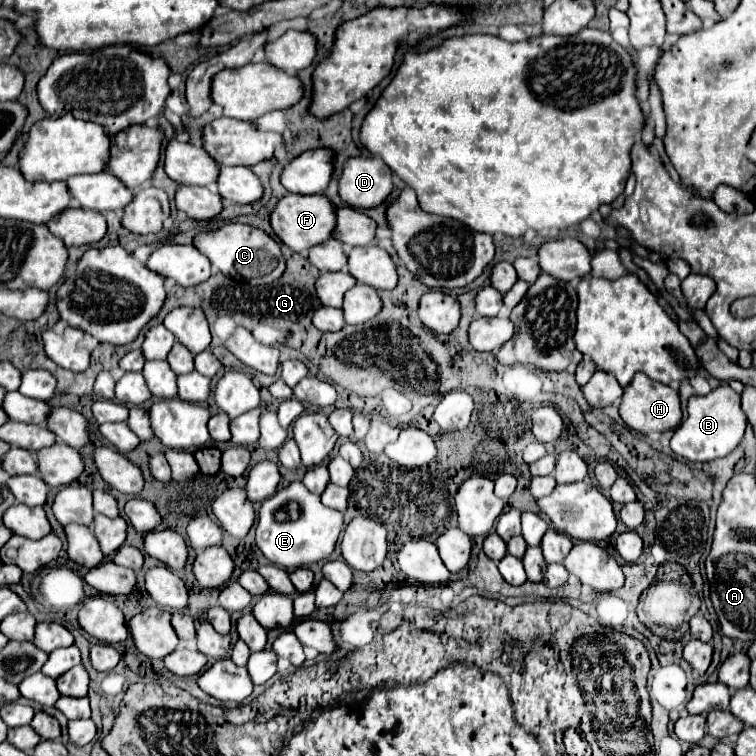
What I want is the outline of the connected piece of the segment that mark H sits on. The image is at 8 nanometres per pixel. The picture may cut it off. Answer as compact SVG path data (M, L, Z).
M636 374L632 382L624 388L624 396L620 402L620 418L634 430L642 434L652 434L652 432L666 432L678 428L682 422L682 410L680 410L680 398L678 392L672 390L666 384L660 384L646 374Z

